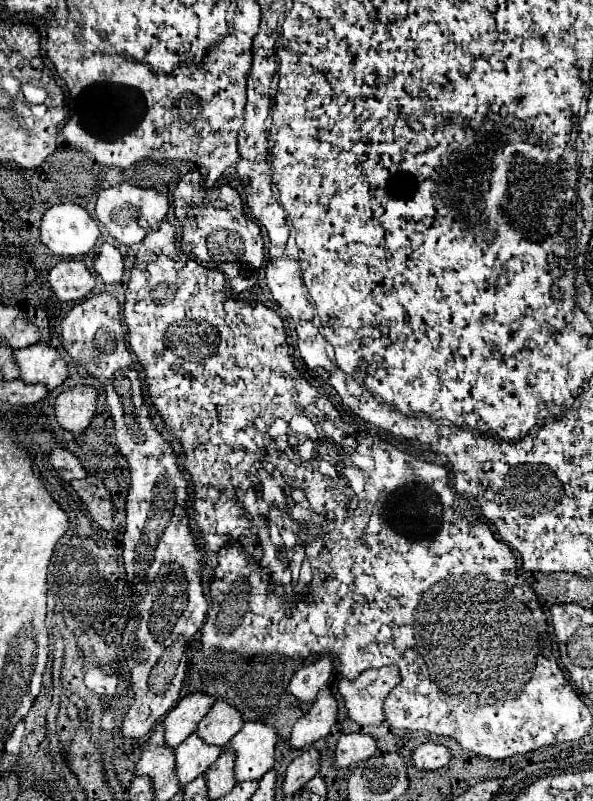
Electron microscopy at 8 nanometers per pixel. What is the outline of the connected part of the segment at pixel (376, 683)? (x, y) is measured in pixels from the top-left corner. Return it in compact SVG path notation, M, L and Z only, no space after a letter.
M397 666L365 670L353 682L339 680L337 690L345 702L345 714L359 726L383 722L383 700L401 682Z

